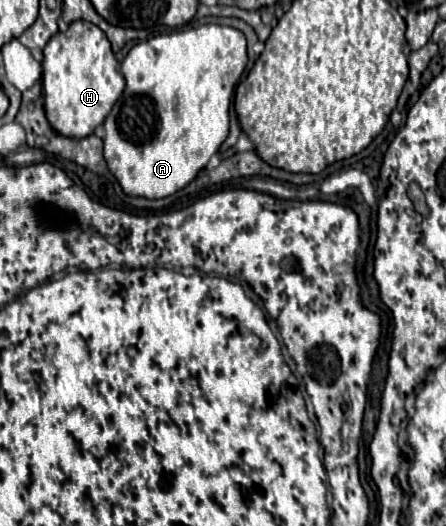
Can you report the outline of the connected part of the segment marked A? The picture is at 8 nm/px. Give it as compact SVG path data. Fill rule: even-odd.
M204 24L204 26L196 26L196 28L182 28L182 30L174 30L174 32L168 32L168 34L160 34L160 36L154 36L154 38L146 40L146 42L136 44L128 52L128 56L124 58L124 62L120 66L120 72L126 78L126 90L120 96L120 100L114 104L112 112L106 118L108 126L106 126L106 136L104 136L104 158L108 162L110 172L116 176L116 180L120 182L122 190L128 196L166 198L166 196L172 196L174 192L186 188L196 178L196 174L208 164L208 160L212 158L212 154L218 152L220 144L228 136L228 124L230 124L228 110L230 110L230 102L232 102L236 84L238 84L240 76L246 70L246 62L248 62L248 54L246 54L246 38L244 38L244 34L240 30L236 30L236 28L218 26L218 24Z

